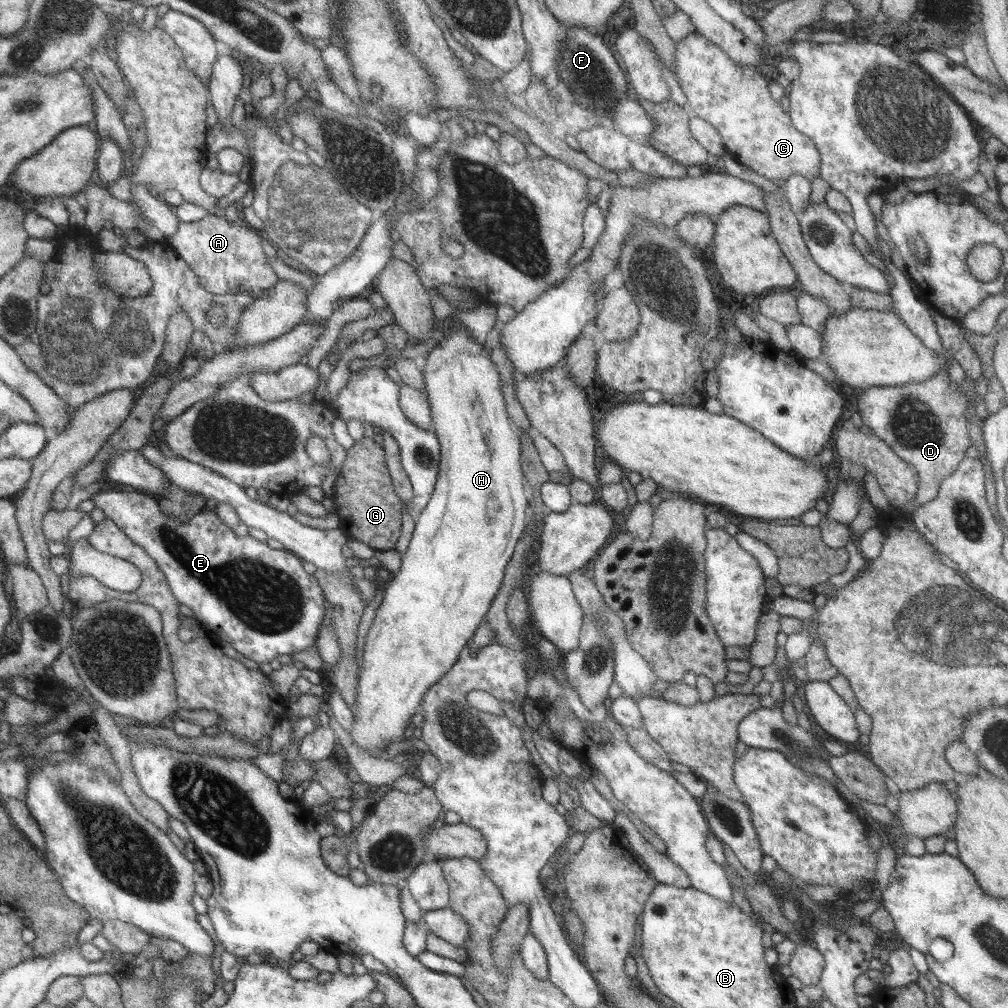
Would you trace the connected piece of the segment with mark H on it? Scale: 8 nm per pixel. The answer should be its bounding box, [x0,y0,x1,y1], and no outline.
[349,316,530,757]

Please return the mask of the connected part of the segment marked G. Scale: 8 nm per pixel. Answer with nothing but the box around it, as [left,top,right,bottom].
[330,437,402,551]

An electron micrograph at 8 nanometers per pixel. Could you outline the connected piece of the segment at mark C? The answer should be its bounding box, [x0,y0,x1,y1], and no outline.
[674,31,820,184]

